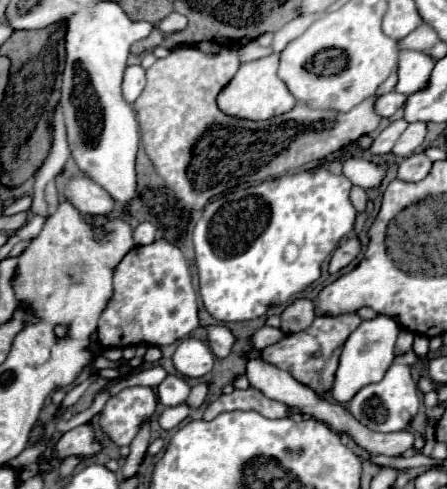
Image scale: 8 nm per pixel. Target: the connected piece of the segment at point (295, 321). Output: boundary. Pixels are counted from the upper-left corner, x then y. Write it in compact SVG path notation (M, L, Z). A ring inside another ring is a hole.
M297 299L295 303L291 303L283 315L281 315L281 331L287 331L287 335L291 333L299 333L305 331L315 319L315 305L309 299Z

